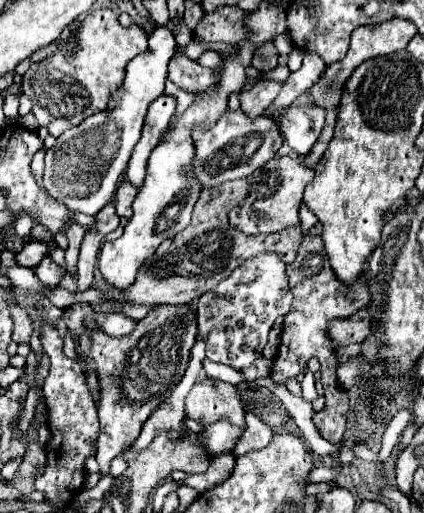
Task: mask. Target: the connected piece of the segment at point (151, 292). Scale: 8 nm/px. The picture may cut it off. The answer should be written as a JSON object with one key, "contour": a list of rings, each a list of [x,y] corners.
{"contour":[[[232,180],[224,182],[222,186],[204,188],[200,194],[200,200],[194,206],[192,222],[182,232],[178,232],[172,238],[172,246],[166,254],[150,256],[134,284],[130,284],[126,290],[122,290],[122,300],[134,306],[150,306],[150,304],[196,304],[198,298],[214,288],[230,270],[234,270],[238,264],[242,264],[246,258],[252,258],[262,252],[276,252],[282,254],[282,260],[290,264],[296,258],[298,246],[302,242],[302,228],[300,226],[288,226],[280,232],[268,234],[268,236],[246,236],[242,232],[236,232],[228,224],[228,214],[234,206],[240,204],[248,196],[248,180]]]}

